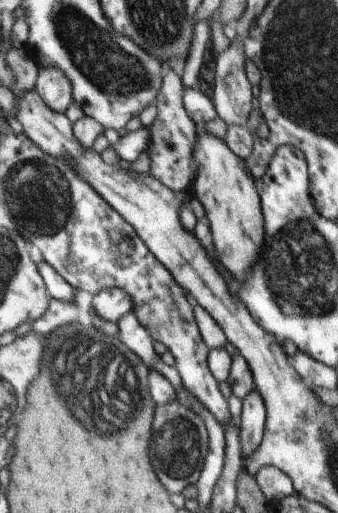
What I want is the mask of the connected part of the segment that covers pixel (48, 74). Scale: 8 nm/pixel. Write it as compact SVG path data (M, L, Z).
M38 65L34 89L47 103L47 107L51 107L51 111L65 112L67 107L73 103L73 85L63 75L63 71L55 67Z

